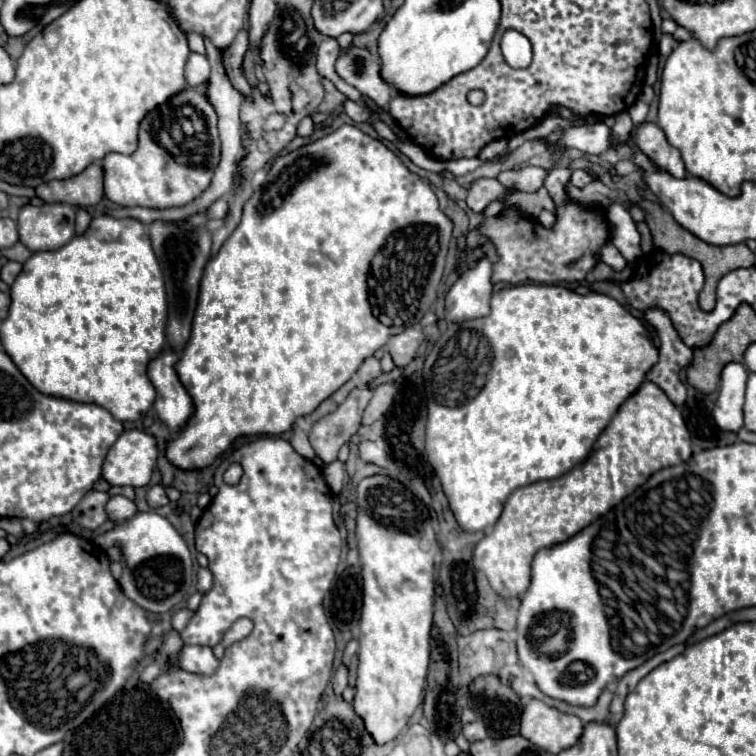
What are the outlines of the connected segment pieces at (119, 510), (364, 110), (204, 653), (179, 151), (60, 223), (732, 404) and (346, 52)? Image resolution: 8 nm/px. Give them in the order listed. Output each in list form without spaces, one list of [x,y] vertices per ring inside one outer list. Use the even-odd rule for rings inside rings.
[[[113,496],[111,502],[107,502],[107,514],[113,524],[121,524],[127,518],[137,514],[137,506],[133,500],[129,500],[125,496]]]
[[[345,100],[343,102],[343,108],[347,112],[347,116],[353,118],[353,122],[365,122],[365,124],[371,124],[371,110],[367,106],[361,106],[353,100]]]
[[[185,646],[179,658],[181,670],[197,674],[213,674],[219,666],[219,660],[213,656],[209,646]]]
[[[187,86],[179,94],[171,96],[167,102],[151,110],[139,130],[139,148],[133,154],[111,152],[103,160],[105,170],[105,196],[119,206],[145,206],[145,208],[171,208],[185,206],[193,198],[197,198],[211,182],[213,172],[219,164],[221,142],[217,132],[217,114],[205,94],[197,92],[199,88]]]
[[[69,204],[23,206],[19,220],[19,240],[31,250],[57,250],[75,234],[75,208]]]
[[[727,362],[721,372],[719,398],[713,408],[713,418],[719,428],[737,432],[743,426],[743,400],[749,370],[743,362]]]
[[[351,44],[349,48],[341,50],[335,62],[335,70],[349,86],[357,88],[363,96],[369,96],[383,110],[387,110],[387,98],[391,98],[393,86],[383,80],[377,54],[371,54],[367,48]]]

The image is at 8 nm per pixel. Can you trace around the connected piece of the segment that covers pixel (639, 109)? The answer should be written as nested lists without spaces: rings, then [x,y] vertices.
[[[637,100],[637,102],[631,106],[631,110],[629,110],[629,114],[631,114],[631,118],[633,118],[633,124],[637,126],[639,122],[643,122],[643,120],[647,118],[647,112],[649,112],[649,106],[647,106],[645,102]]]

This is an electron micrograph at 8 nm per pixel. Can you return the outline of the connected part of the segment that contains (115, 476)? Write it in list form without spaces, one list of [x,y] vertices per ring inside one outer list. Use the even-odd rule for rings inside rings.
[[[127,430],[111,446],[103,462],[103,478],[111,486],[147,486],[159,456],[157,440],[143,430]]]

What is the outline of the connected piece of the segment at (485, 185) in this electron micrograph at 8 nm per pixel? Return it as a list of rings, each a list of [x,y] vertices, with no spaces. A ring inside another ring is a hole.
[[[479,178],[473,180],[469,186],[469,196],[467,196],[467,206],[473,212],[483,212],[493,200],[501,198],[505,192],[505,186],[501,186],[495,178]]]

